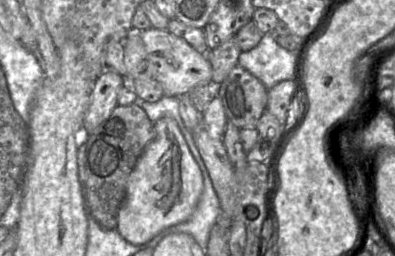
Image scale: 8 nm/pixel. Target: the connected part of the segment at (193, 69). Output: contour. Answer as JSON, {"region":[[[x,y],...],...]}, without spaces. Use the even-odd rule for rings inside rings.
{"region":[[[150,27],[139,31],[147,54],[154,65],[154,79],[161,83],[165,96],[187,94],[198,85],[212,82],[212,66],[206,56],[195,50],[186,40],[165,30]]]}

